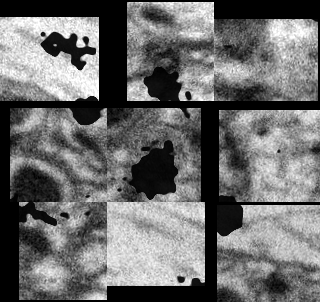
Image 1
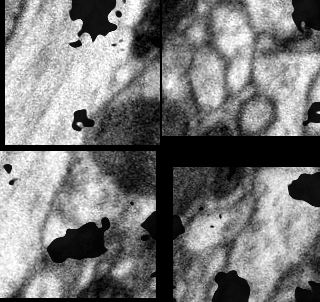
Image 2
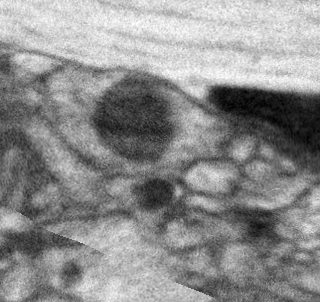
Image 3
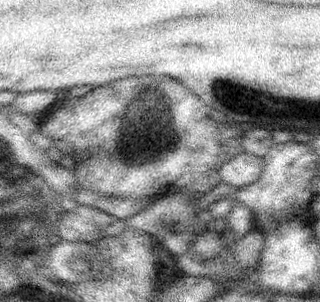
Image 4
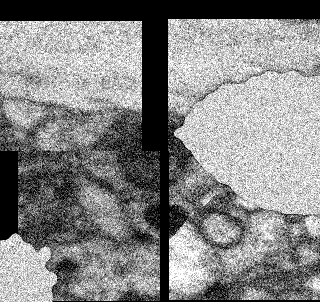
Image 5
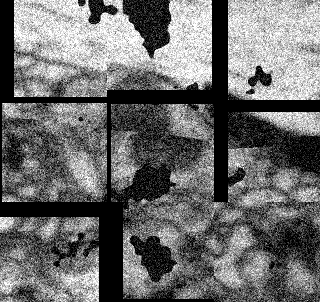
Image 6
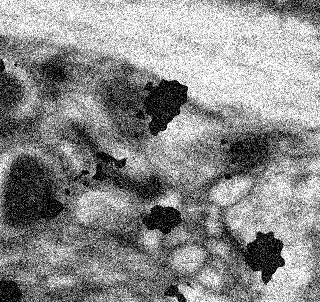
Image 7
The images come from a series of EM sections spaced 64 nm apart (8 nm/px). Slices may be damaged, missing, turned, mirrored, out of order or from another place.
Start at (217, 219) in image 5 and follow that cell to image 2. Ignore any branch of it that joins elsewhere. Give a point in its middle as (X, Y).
(258, 113)

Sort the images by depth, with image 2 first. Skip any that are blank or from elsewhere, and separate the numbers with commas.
2, 5, 3, 6, 4, 1, 7

